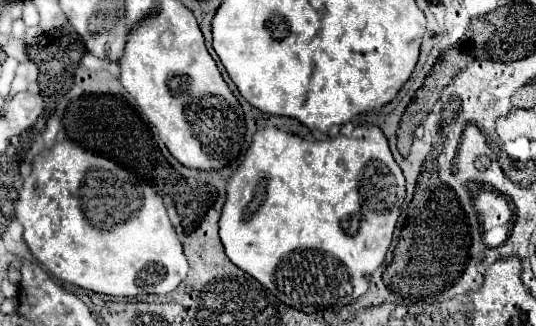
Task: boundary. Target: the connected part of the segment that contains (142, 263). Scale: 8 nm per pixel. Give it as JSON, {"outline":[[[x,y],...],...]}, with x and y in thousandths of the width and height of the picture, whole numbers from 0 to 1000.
{"outline":[[[134,433],[104,439],[97,457],[78,463],[75,475],[67,475],[67,488],[60,500],[60,531],[45,549],[41,586],[34,598],[34,653],[30,653],[30,672],[45,696],[45,739],[52,745],[60,782],[97,844],[104,844],[108,856],[116,856],[123,868],[153,880],[160,893],[175,893],[175,899],[190,899],[190,905],[216,905],[216,911],[254,911],[254,905],[276,905],[276,899],[284,899],[284,905],[310,905],[310,899],[321,899],[340,868],[340,856],[351,837],[351,801],[343,788],[340,745],[336,745],[336,733],[332,733],[332,721],[328,721],[328,709],[325,709],[325,696],[321,696],[321,684],[313,672],[310,635],[302,623],[302,604],[291,592],[291,580],[284,567],[276,567],[272,555],[254,549],[243,525],[220,512],[213,494],[194,488],[194,482],[172,469],[172,463],[160,463],[160,457],[146,451]]]}

